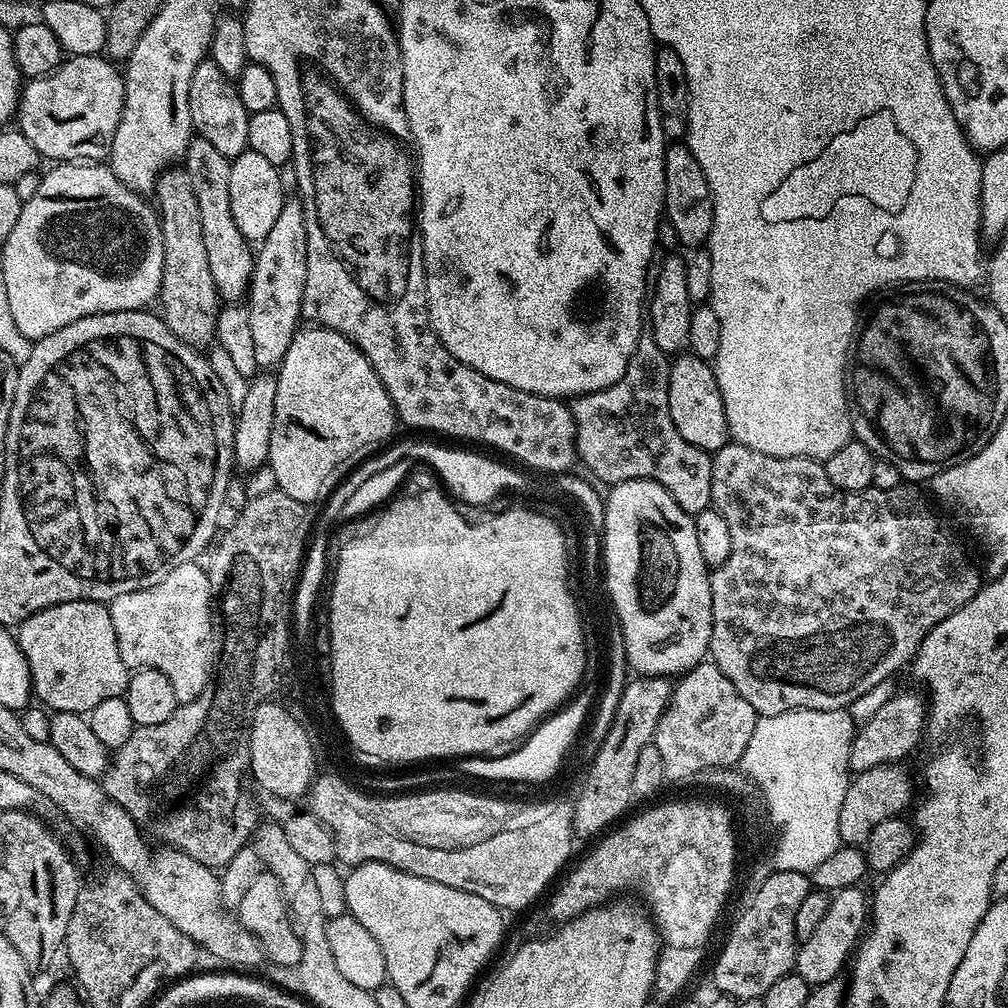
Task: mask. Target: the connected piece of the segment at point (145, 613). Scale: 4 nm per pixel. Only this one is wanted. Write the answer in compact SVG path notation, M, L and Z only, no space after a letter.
M195 562L174 566L174 570L170 570L162 582L134 590L130 594L118 594L118 598L108 604L108 613L114 622L114 634L118 638L118 654L122 654L122 662L126 662L129 670L162 670L162 674L170 678L170 686L174 686L174 698L178 698L180 705L194 702L194 698L202 694L208 680L211 680L211 608L212 581L209 573L200 569Z

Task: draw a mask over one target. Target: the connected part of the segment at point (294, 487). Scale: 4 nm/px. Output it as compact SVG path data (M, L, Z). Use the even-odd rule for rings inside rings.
M301 327L290 342L284 361L278 365L278 379L280 389L274 402L274 430L270 434L270 454L266 464L274 470L279 491L311 505L312 500L319 498L324 483L333 479L336 469L344 465L350 454L360 452L362 446L380 446L388 440L387 436L398 428L396 408L390 394L386 394L386 386L382 386L378 374L356 345L329 328Z

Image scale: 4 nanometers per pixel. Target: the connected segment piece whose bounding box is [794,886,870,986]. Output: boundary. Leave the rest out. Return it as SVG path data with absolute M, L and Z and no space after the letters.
M853 886L839 888L838 891L831 893L822 923L814 929L814 934L810 934L810 938L799 941L794 972L808 985L815 986L822 982L830 982L841 975L840 971L843 968L845 971L870 916L870 900L867 895L864 897L862 889L863 887Z

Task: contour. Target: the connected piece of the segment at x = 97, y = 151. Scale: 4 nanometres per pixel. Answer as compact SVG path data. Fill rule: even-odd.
M103 55L73 56L65 59L49 76L37 76L23 85L18 105L18 130L48 162L104 162L112 155L112 135L124 109L124 77L111 59Z

